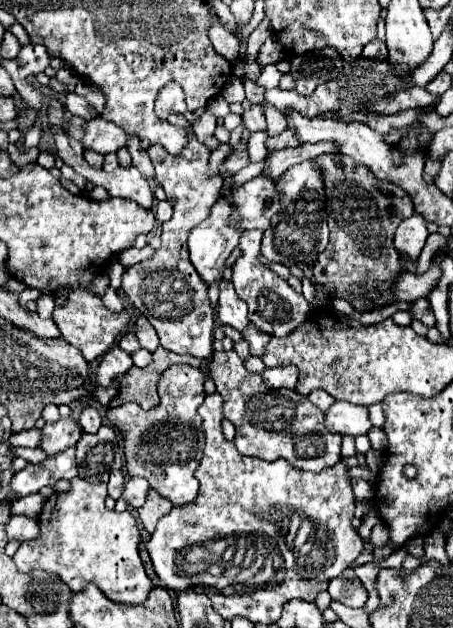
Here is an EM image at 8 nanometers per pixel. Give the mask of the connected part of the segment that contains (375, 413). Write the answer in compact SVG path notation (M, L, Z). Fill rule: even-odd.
M383 403L371 405L371 407L369 407L369 417L371 417L373 427L383 427L383 423L385 423L385 409L383 409Z

